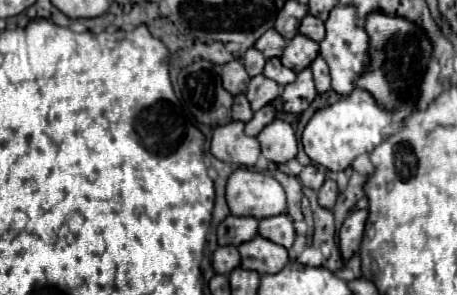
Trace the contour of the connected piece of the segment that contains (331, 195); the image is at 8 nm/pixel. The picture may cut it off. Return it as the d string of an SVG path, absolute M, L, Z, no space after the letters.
M327 179L327 181L321 185L321 189L317 191L317 195L319 195L319 205L331 209L331 207L335 205L335 201L337 201L337 195L339 195L337 183L335 183L333 179Z

